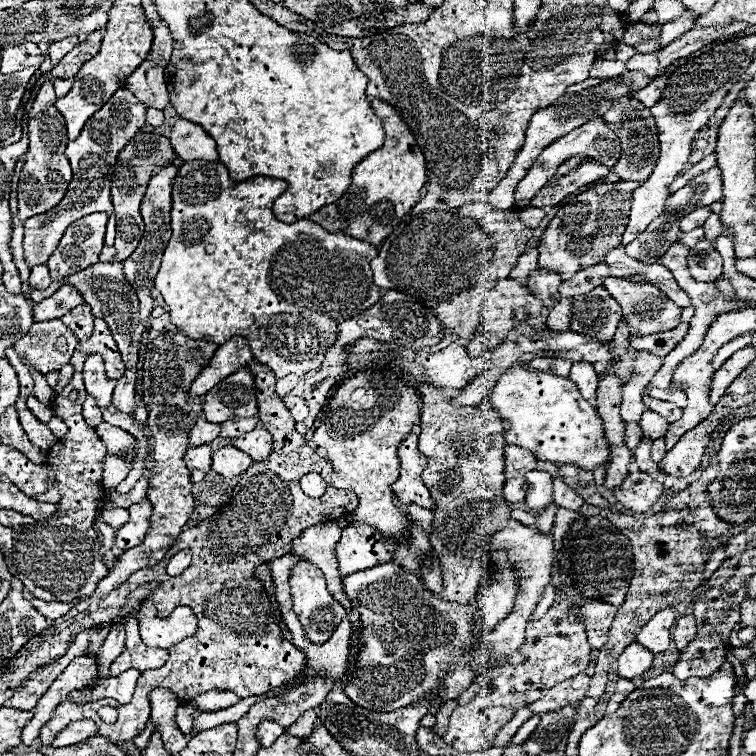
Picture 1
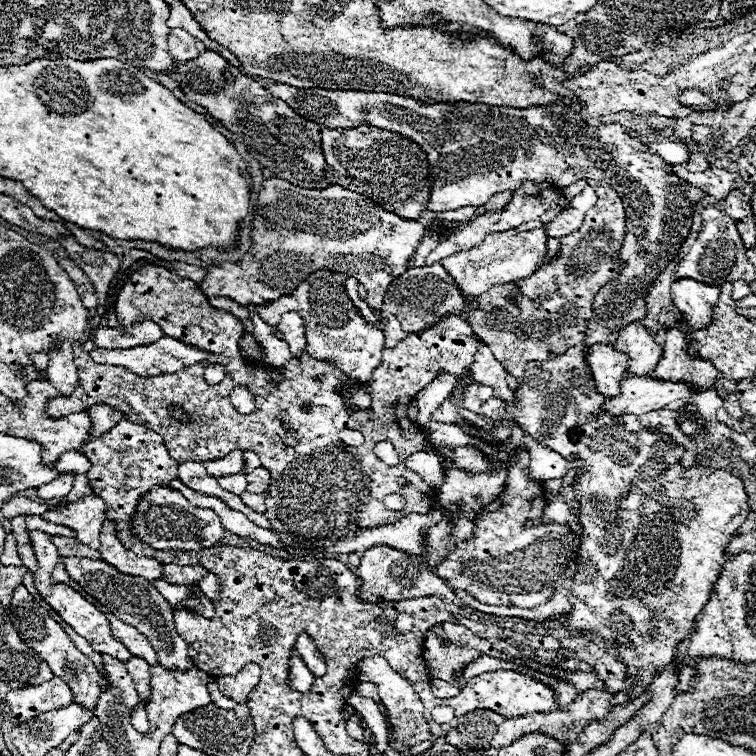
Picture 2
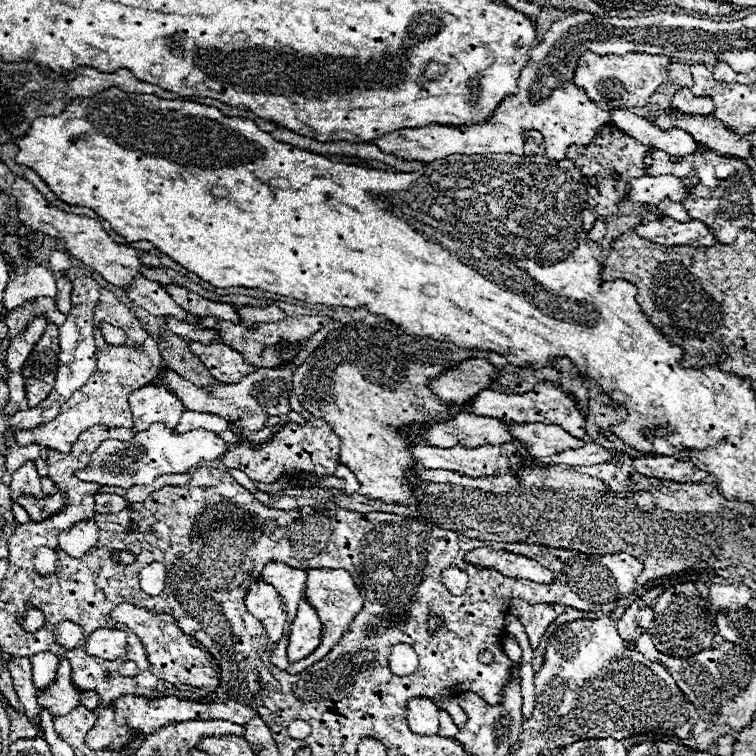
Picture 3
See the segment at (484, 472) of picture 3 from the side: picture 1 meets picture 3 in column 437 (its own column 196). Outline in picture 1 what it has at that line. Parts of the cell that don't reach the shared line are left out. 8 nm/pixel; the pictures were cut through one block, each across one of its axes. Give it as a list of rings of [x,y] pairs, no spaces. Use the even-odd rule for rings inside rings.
[[[208,444],[196,446],[196,448],[188,448],[188,452],[184,456],[184,462],[186,462],[188,468],[196,468],[196,470],[208,472],[210,464],[212,464],[212,448]]]

